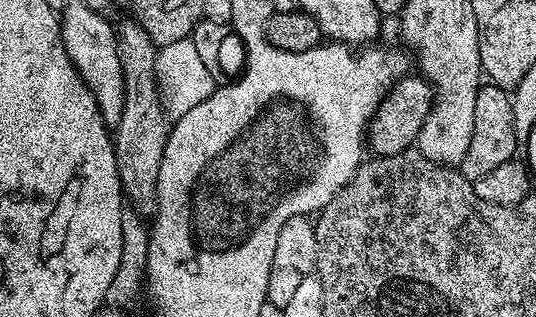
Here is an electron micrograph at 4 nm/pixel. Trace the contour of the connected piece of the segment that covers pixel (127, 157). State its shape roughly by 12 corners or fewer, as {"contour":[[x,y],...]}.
{"contour":[[132,19],[115,29],[123,115],[111,140],[121,192],[157,212],[171,128],[158,46]]}

